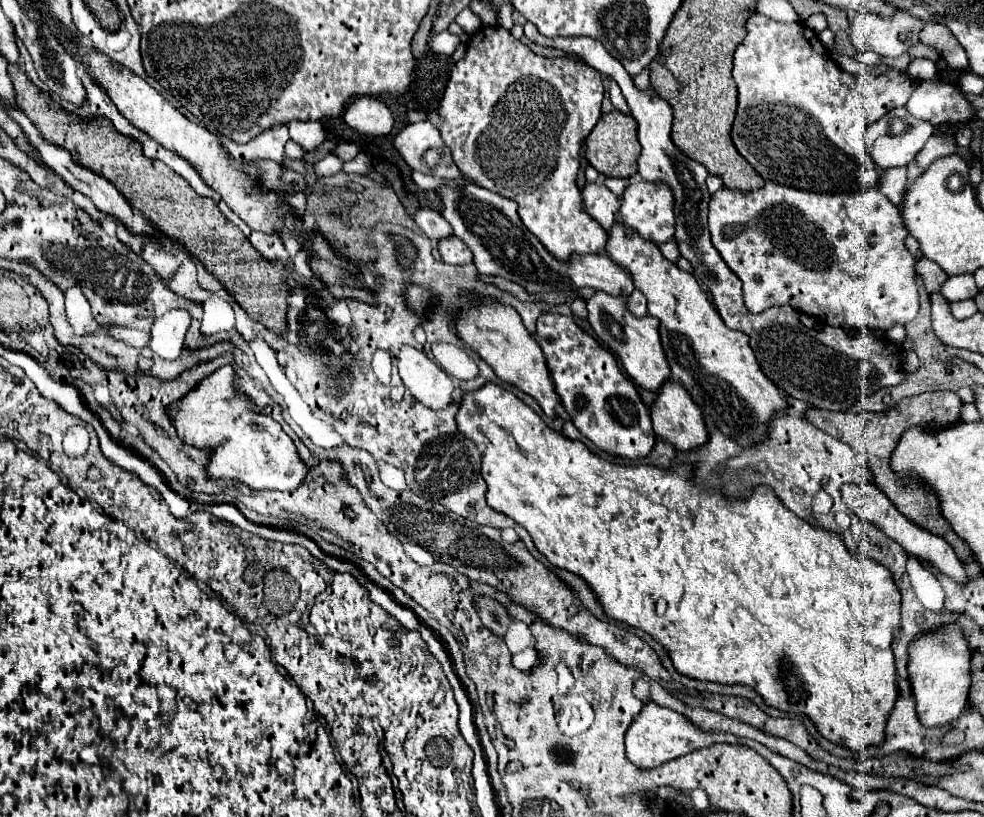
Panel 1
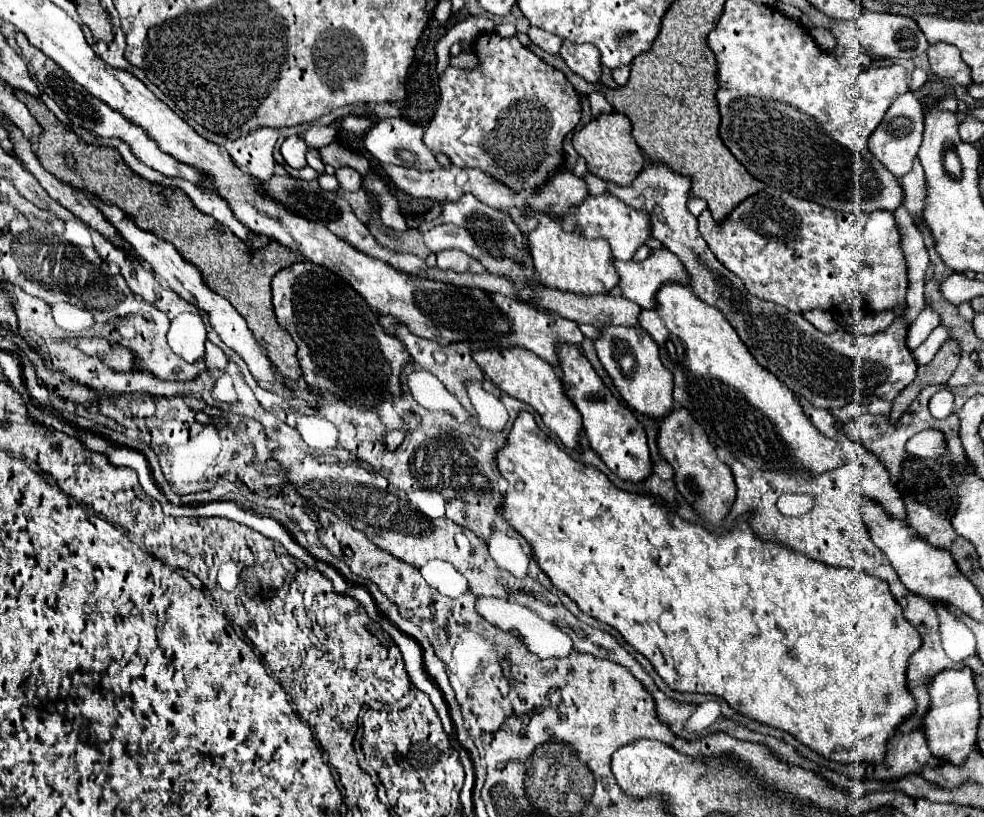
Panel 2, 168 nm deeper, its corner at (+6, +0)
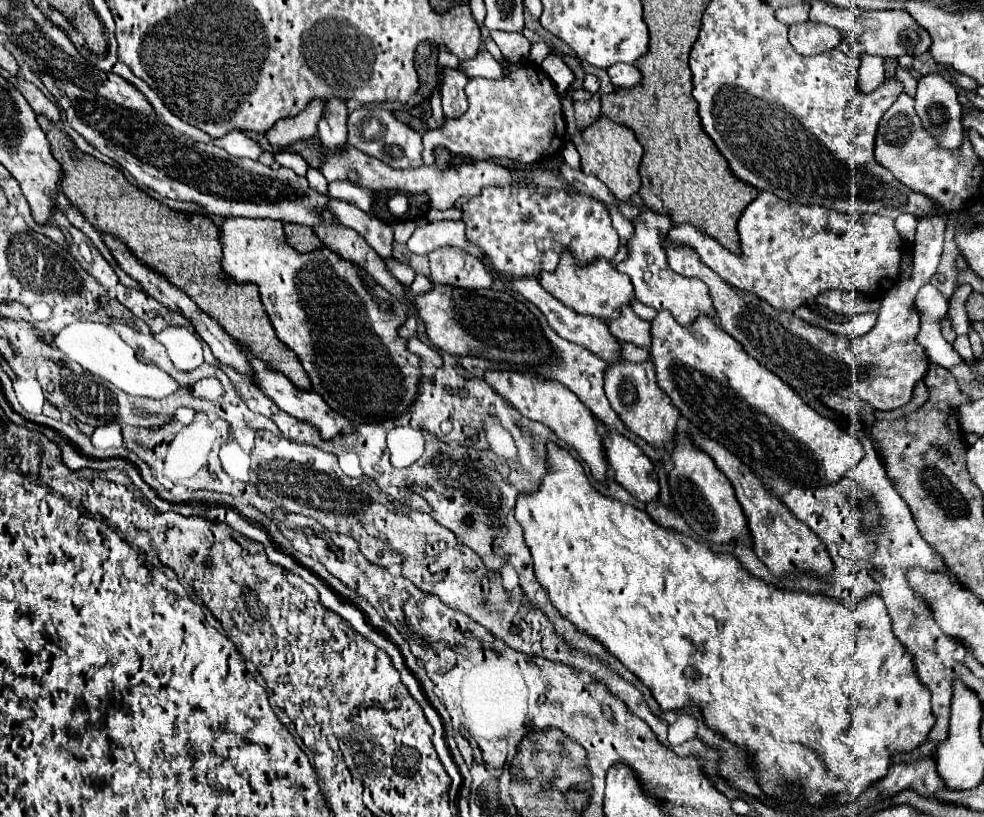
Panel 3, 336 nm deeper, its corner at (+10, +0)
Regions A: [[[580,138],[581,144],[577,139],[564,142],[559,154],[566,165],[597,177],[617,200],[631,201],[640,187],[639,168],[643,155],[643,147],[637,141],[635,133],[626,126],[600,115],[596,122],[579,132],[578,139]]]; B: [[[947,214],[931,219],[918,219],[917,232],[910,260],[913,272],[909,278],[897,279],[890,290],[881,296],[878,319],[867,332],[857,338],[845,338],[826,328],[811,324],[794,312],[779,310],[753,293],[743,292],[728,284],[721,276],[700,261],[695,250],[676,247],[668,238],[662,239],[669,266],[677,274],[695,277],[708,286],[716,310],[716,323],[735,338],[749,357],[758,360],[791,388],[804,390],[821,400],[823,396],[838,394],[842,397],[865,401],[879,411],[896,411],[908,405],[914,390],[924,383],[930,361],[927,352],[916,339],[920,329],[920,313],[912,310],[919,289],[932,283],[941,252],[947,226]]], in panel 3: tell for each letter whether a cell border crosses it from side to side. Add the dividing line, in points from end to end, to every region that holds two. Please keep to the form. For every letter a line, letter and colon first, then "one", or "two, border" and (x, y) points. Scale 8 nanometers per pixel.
A: two, border (574, 140), (573, 145), (579, 155), (580, 168)
B: one

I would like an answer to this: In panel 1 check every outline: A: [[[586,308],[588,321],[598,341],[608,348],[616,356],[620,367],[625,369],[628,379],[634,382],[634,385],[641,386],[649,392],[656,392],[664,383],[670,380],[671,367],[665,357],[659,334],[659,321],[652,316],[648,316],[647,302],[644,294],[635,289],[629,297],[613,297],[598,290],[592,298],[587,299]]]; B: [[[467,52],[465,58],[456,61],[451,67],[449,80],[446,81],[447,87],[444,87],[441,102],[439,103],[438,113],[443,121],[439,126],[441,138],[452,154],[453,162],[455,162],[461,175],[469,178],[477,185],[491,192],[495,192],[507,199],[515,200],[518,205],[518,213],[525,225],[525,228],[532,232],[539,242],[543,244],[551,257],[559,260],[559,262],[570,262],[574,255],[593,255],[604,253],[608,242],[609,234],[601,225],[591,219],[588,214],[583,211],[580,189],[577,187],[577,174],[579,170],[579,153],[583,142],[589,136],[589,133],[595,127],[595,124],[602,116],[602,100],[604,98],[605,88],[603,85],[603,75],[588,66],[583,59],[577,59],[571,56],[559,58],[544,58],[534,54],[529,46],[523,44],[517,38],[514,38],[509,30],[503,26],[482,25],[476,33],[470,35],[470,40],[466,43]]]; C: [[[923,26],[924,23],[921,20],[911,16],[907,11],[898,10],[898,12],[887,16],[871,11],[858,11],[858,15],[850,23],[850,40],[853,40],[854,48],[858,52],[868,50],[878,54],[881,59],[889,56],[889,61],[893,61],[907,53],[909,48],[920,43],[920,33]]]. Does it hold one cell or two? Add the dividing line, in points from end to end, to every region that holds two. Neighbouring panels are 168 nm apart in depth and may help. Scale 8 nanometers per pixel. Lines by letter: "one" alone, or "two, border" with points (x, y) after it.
A: two, border (628, 297), (625, 300), (625, 307), (633, 315), (636, 317), (647, 315)
B: one
C: one

